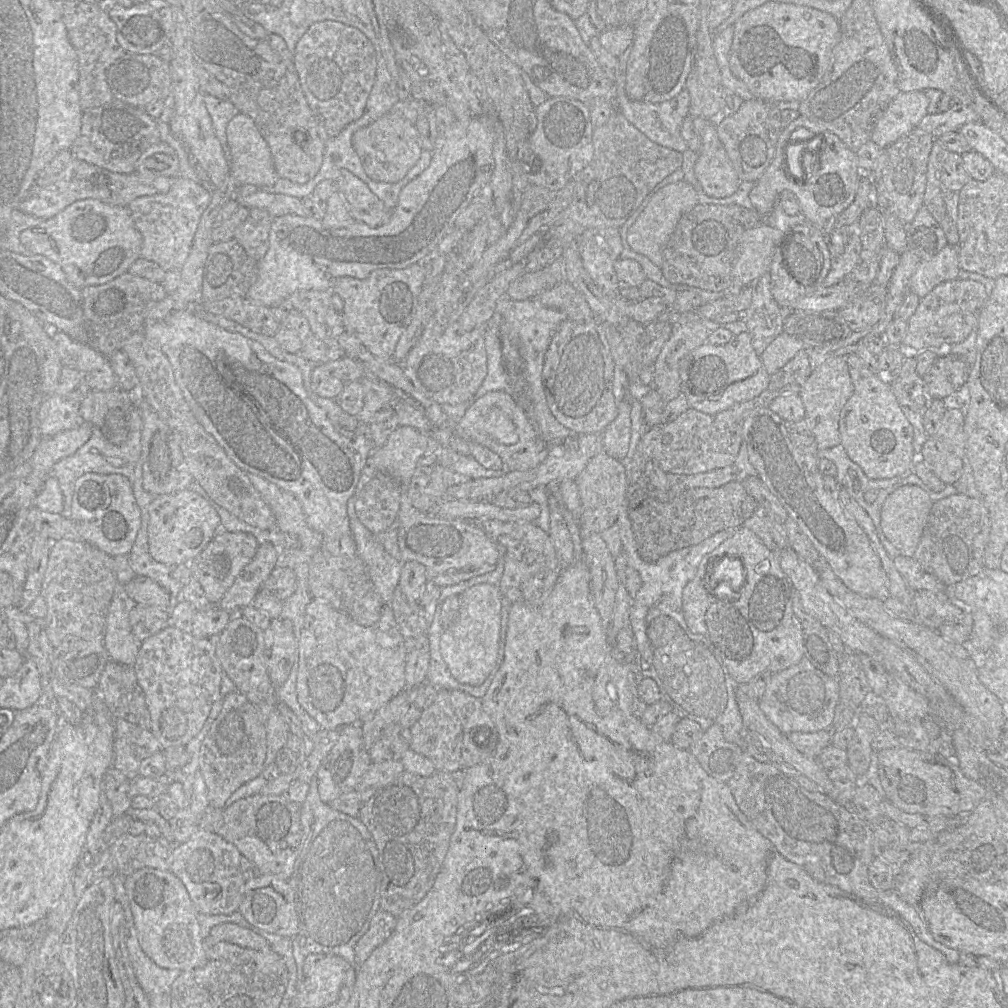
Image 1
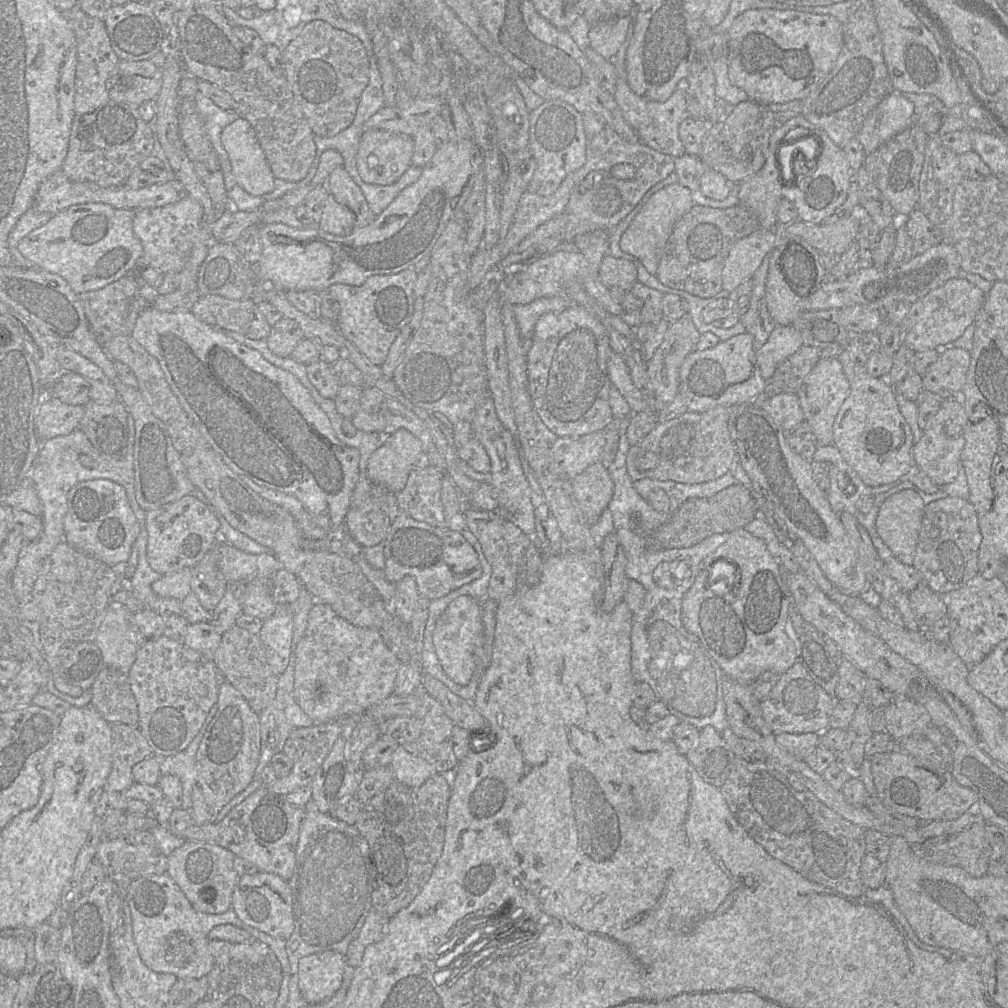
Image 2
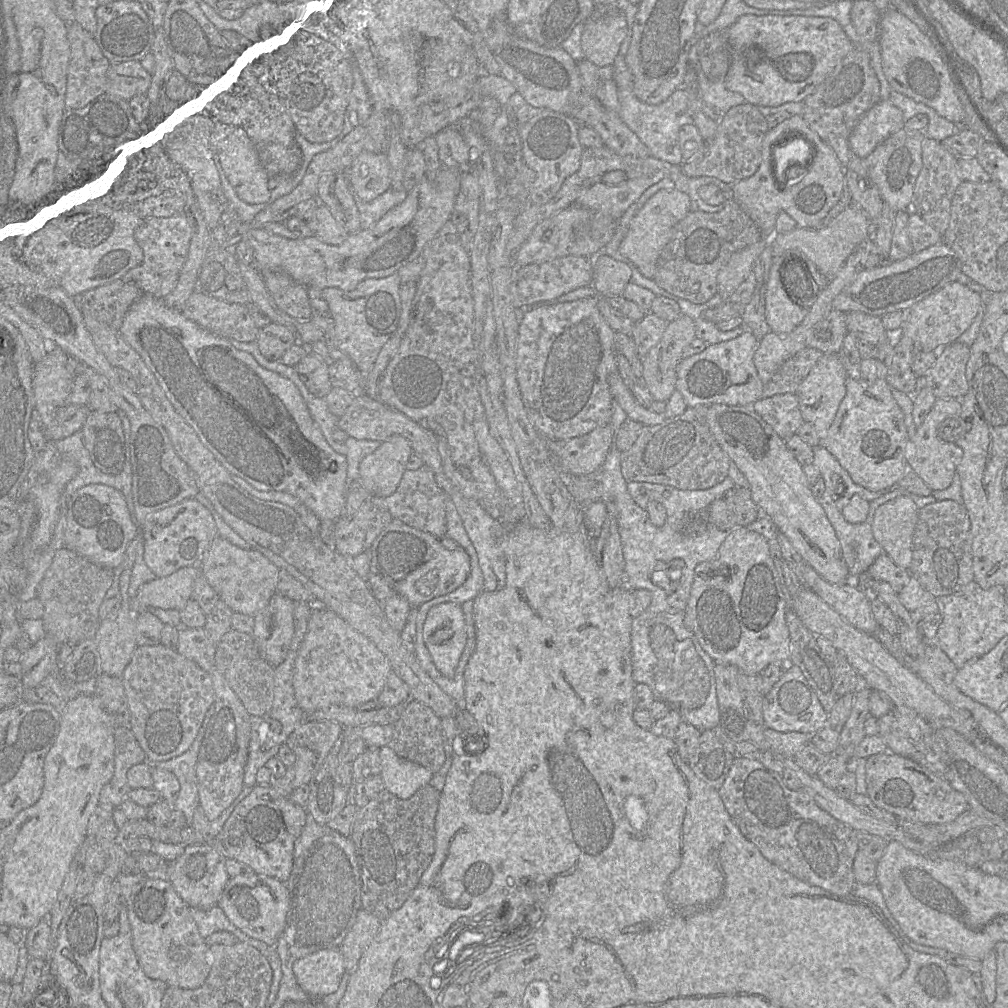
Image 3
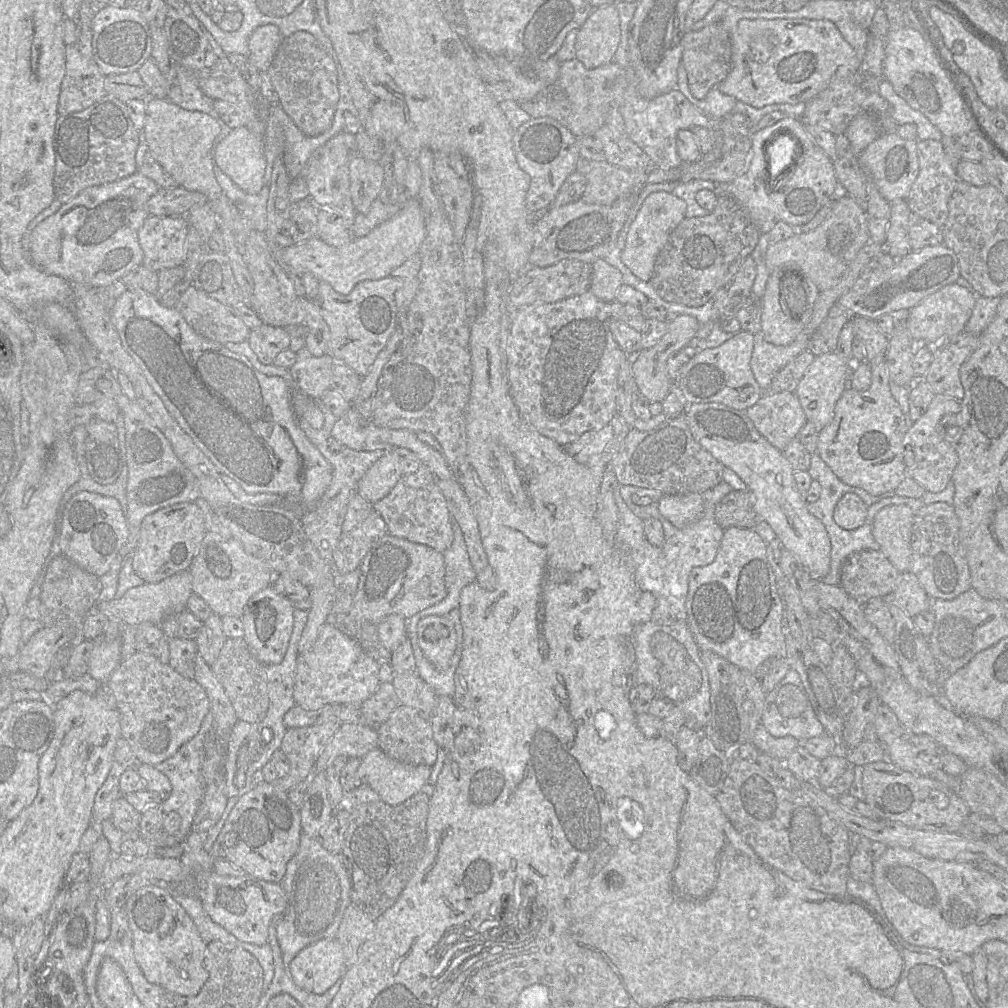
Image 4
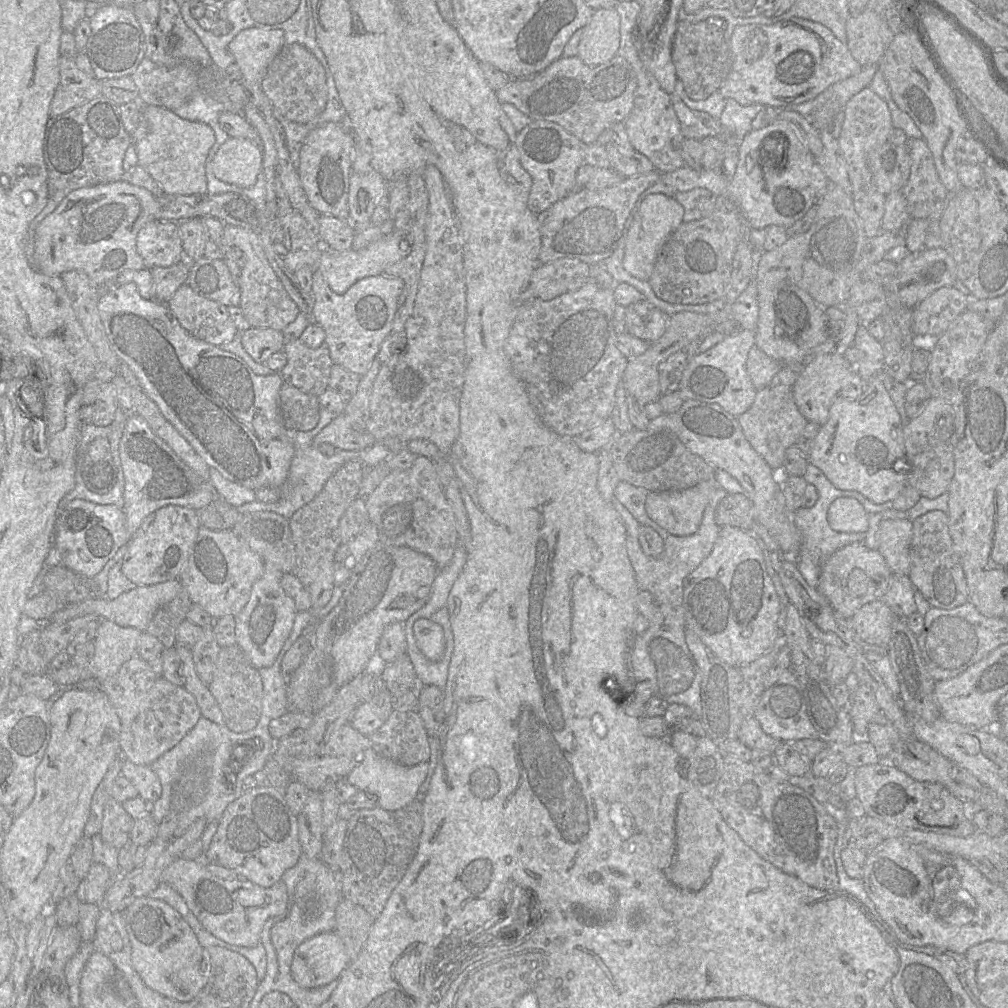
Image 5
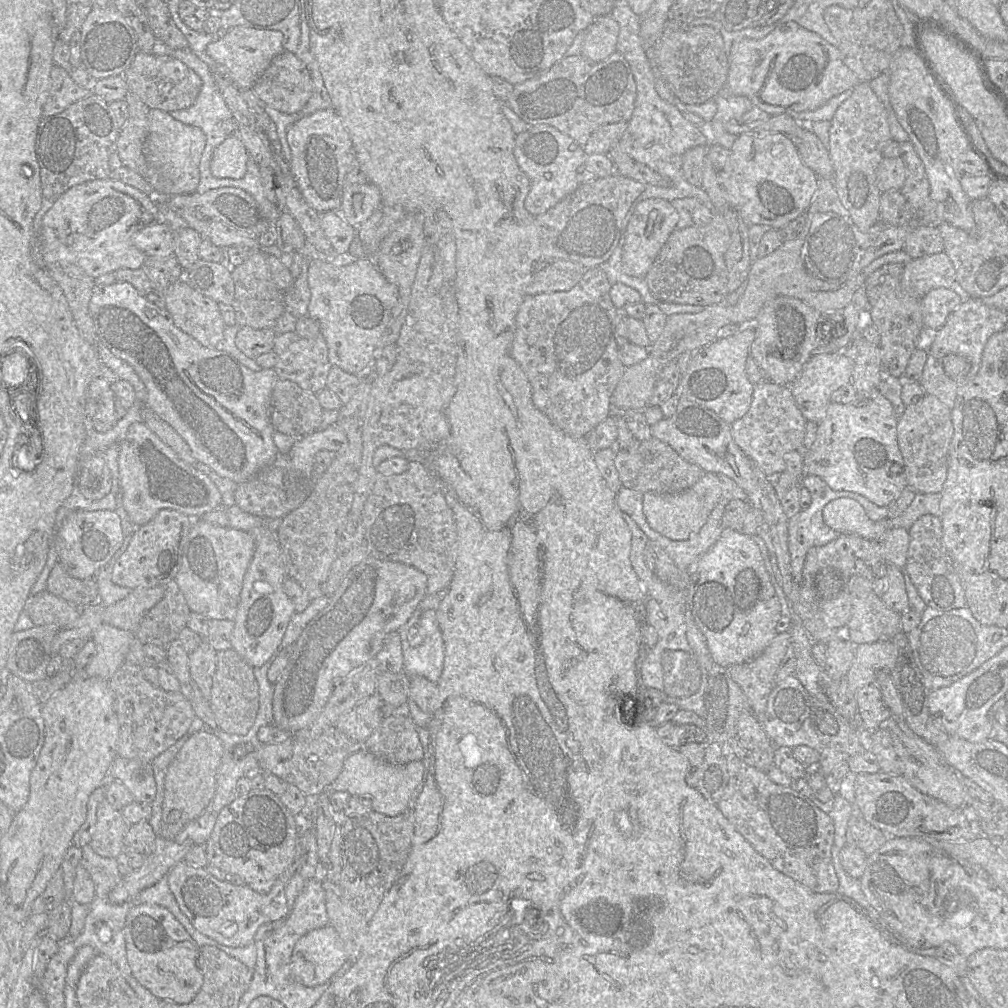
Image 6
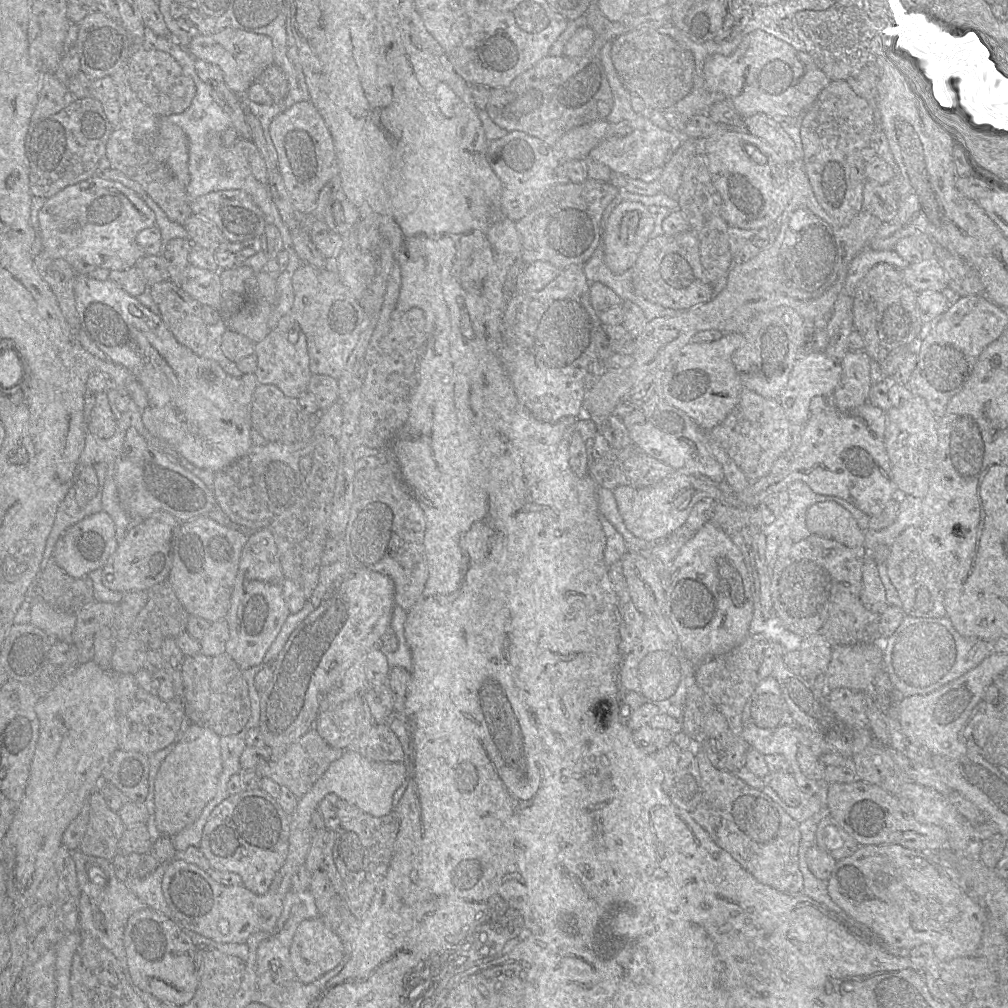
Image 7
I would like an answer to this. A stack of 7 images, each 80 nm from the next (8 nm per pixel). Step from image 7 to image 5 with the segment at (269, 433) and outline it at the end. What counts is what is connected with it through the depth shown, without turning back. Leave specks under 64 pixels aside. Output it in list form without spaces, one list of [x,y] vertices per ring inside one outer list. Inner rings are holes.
[[[284,382],[280,389],[279,411],[287,430],[310,431],[320,420],[318,397]]]

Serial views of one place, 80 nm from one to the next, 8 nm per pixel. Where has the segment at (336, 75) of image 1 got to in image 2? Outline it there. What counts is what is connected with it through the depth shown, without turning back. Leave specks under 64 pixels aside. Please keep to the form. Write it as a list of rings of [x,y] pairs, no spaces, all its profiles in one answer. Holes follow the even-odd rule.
[[[319,20],[308,23],[282,51],[286,79],[315,136],[331,138],[352,124],[369,82],[372,57],[358,37]]]

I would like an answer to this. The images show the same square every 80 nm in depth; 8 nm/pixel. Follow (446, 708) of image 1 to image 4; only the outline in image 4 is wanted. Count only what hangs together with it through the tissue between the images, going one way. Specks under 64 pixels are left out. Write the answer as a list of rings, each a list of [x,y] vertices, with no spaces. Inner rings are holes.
[[[400,705],[385,722],[374,728],[378,735],[377,748],[391,759],[408,765],[427,765],[430,768],[435,764],[439,746],[434,740],[430,722],[417,709]]]

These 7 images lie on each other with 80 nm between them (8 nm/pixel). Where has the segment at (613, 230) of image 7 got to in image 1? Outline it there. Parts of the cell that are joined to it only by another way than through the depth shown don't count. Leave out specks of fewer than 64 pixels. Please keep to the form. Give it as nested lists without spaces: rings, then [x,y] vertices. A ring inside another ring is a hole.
[[[680,180],[658,190],[640,213],[627,233],[628,245],[637,253],[648,257],[655,265],[661,266],[663,250],[681,216],[691,210],[698,202],[694,187]]]

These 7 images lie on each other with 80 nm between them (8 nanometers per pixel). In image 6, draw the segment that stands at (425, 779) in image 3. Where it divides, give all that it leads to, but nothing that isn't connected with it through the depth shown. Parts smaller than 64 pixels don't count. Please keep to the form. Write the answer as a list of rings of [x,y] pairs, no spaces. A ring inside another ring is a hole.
[[[362,749],[345,760],[341,773],[330,784],[328,792],[346,791],[351,796],[369,794],[372,811],[394,817],[402,814],[408,808],[410,797],[423,780],[424,773],[425,766],[420,760],[406,765],[391,765]]]

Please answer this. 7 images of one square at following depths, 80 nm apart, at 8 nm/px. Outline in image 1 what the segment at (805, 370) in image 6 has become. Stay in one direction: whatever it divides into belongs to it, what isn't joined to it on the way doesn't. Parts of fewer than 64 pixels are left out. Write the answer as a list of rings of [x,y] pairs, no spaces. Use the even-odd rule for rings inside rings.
[[[847,356],[827,360],[817,367],[807,378],[799,396],[805,408],[805,420],[816,440],[818,450],[832,448],[841,444],[839,433],[840,413],[853,394],[853,384],[847,365]]]

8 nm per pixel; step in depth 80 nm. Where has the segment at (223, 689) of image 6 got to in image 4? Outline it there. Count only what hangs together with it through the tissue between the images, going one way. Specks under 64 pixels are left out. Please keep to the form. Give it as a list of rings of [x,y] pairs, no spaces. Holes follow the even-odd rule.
[[[226,638],[212,671],[224,687],[238,720],[257,723],[264,719],[269,707],[266,666],[253,657],[243,638]]]

